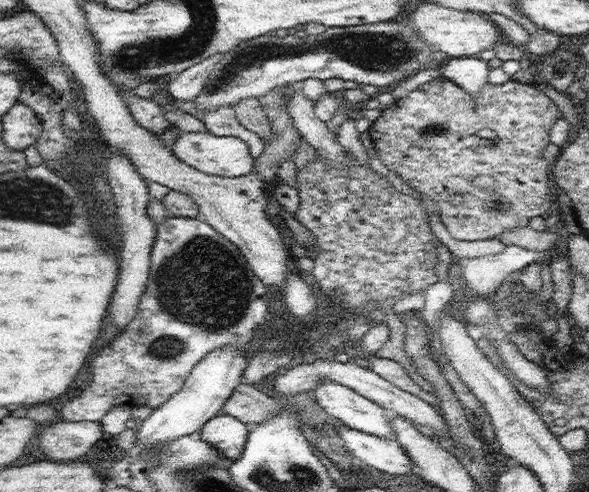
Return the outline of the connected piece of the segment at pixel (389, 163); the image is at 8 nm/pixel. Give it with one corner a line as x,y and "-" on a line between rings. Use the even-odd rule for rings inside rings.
442,76
395,100
371,124
368,132
384,165
436,203
442,224
452,238
463,241
500,240
502,233
528,227
531,218
548,218
550,214
555,198
550,187
551,163
542,158
542,152
551,143
549,131
560,116
562,113
554,101
535,88
534,83
522,84
514,80
502,84
486,82
482,91
473,98
462,87
-
480,129
494,131
494,139
480,138
-
478,175
494,177
496,184
492,192
480,190
472,184
-
451,193
461,195
458,205
449,202

